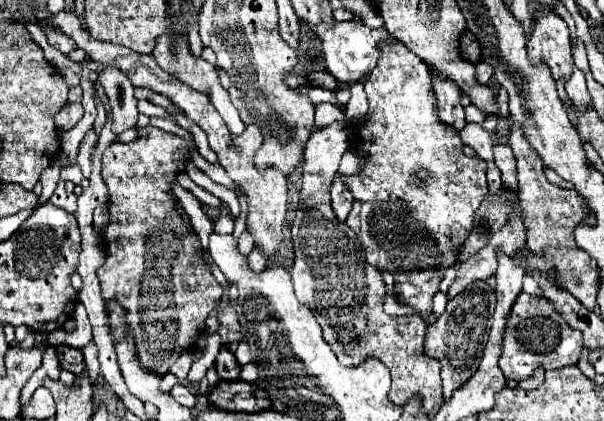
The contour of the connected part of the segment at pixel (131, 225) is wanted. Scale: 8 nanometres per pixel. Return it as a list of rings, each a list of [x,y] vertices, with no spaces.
[[[152,125],[138,129],[138,133],[140,139],[132,143],[114,143],[102,155],[102,179],[110,193],[110,239],[116,237],[118,247],[108,249],[106,263],[98,269],[98,277],[102,283],[102,297],[110,299],[110,295],[114,295],[122,307],[130,311],[130,327],[134,327],[134,339],[138,339],[142,363],[146,363],[150,371],[164,375],[182,351],[190,351],[196,345],[196,339],[206,329],[206,317],[214,309],[208,283],[214,283],[214,299],[222,297],[222,287],[212,273],[202,267],[202,259],[198,259],[198,239],[194,239],[192,229],[178,219],[174,197],[170,195],[170,183],[174,181],[176,171],[182,171],[184,159],[190,157],[190,143]]]

